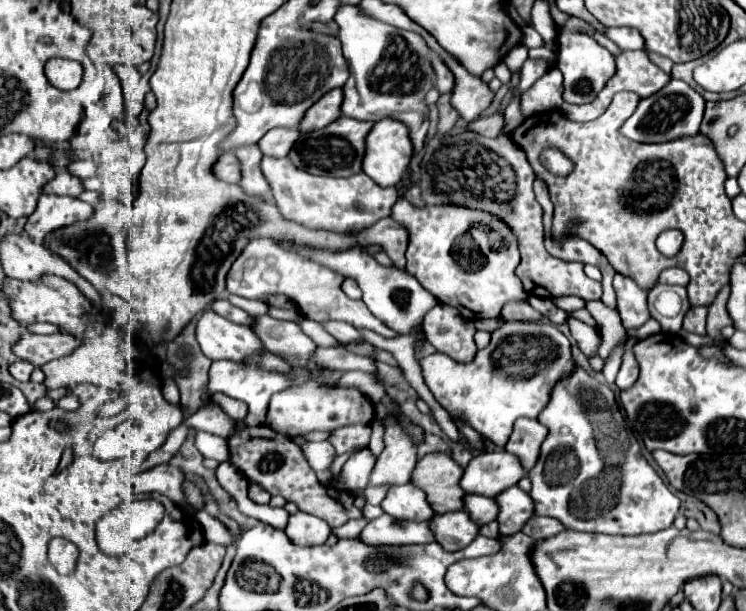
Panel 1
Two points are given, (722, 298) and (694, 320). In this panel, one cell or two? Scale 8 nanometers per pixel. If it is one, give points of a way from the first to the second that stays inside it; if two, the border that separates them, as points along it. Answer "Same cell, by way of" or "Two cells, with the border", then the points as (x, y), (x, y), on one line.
Two cells, with the border (707, 333), (706, 324), (709, 305)

